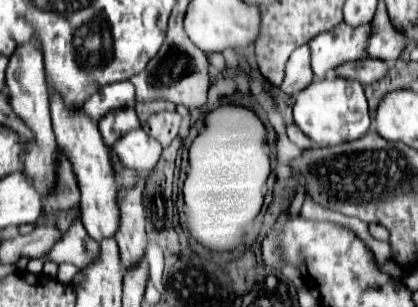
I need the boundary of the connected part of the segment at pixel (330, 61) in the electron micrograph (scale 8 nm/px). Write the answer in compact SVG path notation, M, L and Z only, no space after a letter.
M341 22L339 28L333 32L321 32L315 36L311 46L311 66L317 78L325 78L331 74L339 64L361 60L367 56L367 44L373 34L373 22L365 24L363 28L351 28L349 24Z

